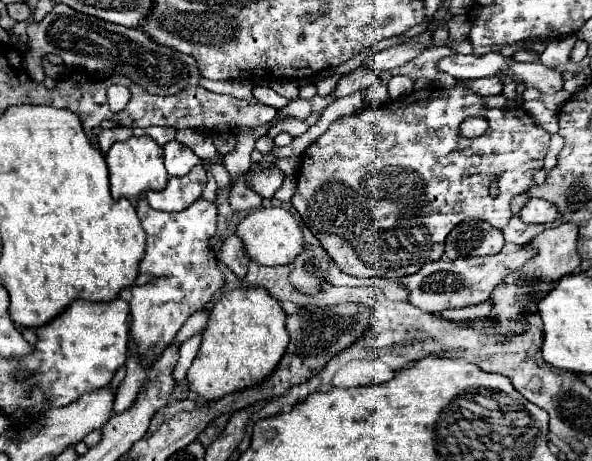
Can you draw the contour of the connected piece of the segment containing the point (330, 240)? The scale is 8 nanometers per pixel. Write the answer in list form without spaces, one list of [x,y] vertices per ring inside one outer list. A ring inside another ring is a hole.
[[[460,84],[442,90],[424,88],[332,122],[302,154],[292,204],[344,274],[398,280],[418,272],[430,260],[440,260],[444,238],[466,218],[480,218],[494,228],[504,228],[512,218],[510,200],[534,184],[532,174],[544,164],[548,140],[550,134],[536,126],[524,108],[488,110],[482,96]],[[458,114],[484,116],[490,126],[478,138],[460,138]]]

